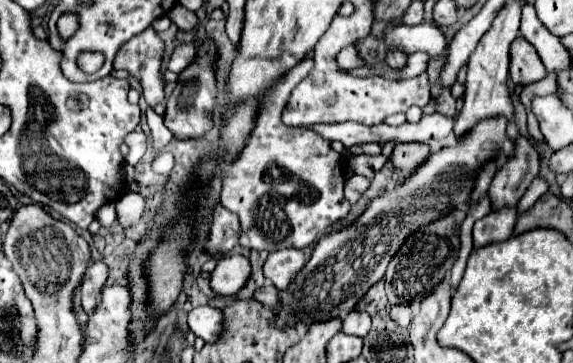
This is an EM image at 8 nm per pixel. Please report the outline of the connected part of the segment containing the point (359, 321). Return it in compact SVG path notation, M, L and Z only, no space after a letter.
M352 311L342 321L342 331L348 335L364 337L370 331L370 315L364 311Z

